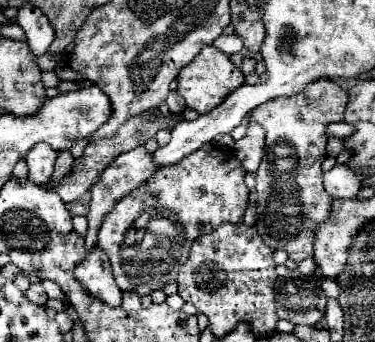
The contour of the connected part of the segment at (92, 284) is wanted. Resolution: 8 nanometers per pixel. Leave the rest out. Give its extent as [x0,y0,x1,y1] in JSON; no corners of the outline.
[73,248,121,308]

